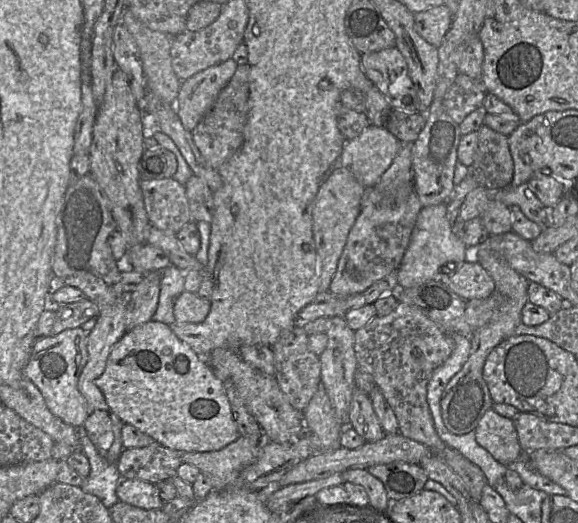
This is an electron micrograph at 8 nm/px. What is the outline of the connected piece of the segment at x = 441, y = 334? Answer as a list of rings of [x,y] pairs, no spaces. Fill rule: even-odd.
[[[399,302],[394,311],[386,316],[375,316],[365,326],[355,331],[354,336],[358,367],[372,376],[375,386],[380,389],[394,411],[399,424],[398,433],[428,447],[432,455],[444,461],[462,478],[470,497],[478,502],[483,488],[488,484],[485,474],[458,450],[441,440],[435,429],[433,416],[427,402],[427,386],[434,371],[446,361],[454,349],[453,335],[430,320],[418,307]]]

